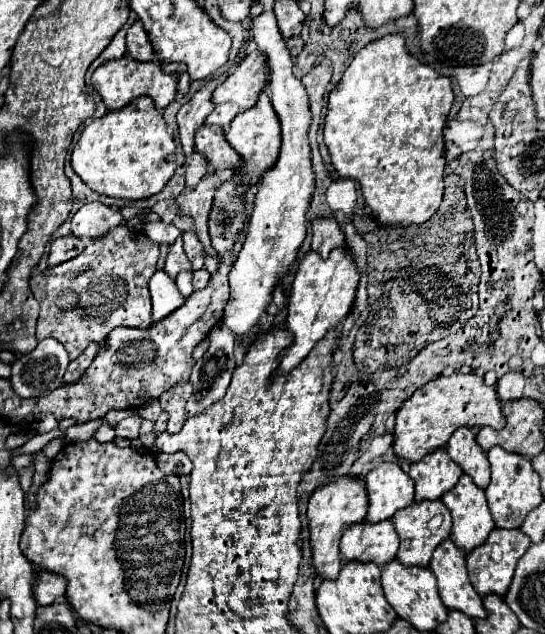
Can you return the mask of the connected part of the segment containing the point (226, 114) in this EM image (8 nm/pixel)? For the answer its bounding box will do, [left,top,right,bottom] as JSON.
[207,104,239,126]

